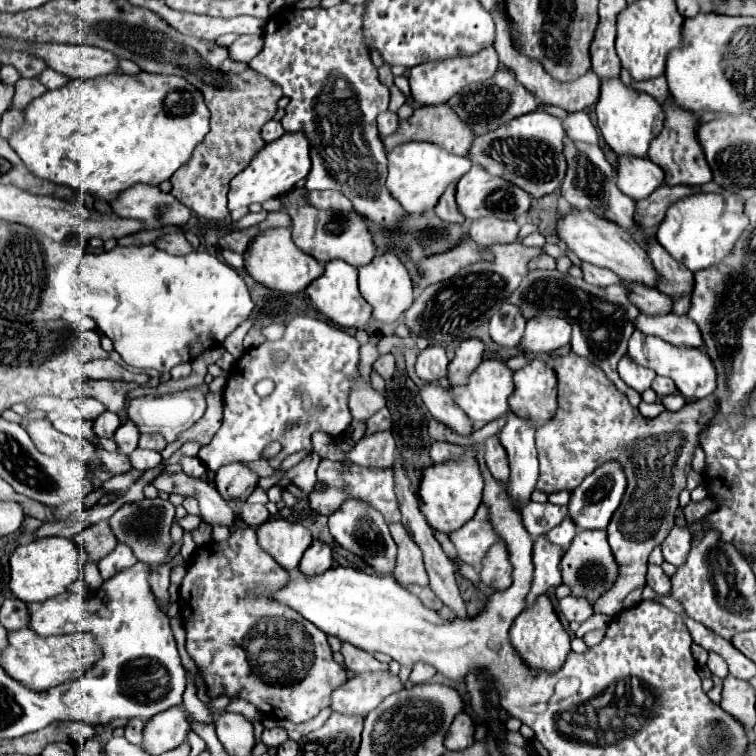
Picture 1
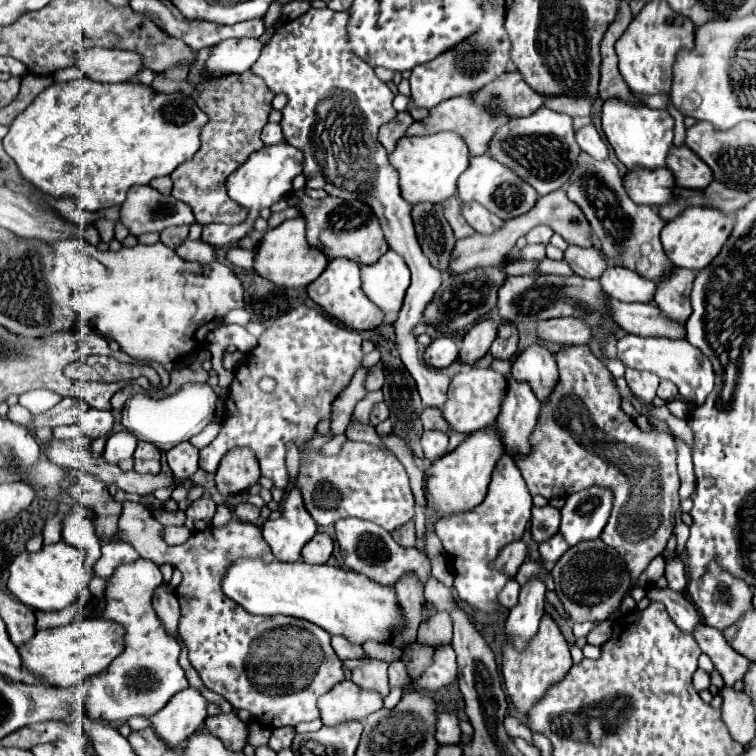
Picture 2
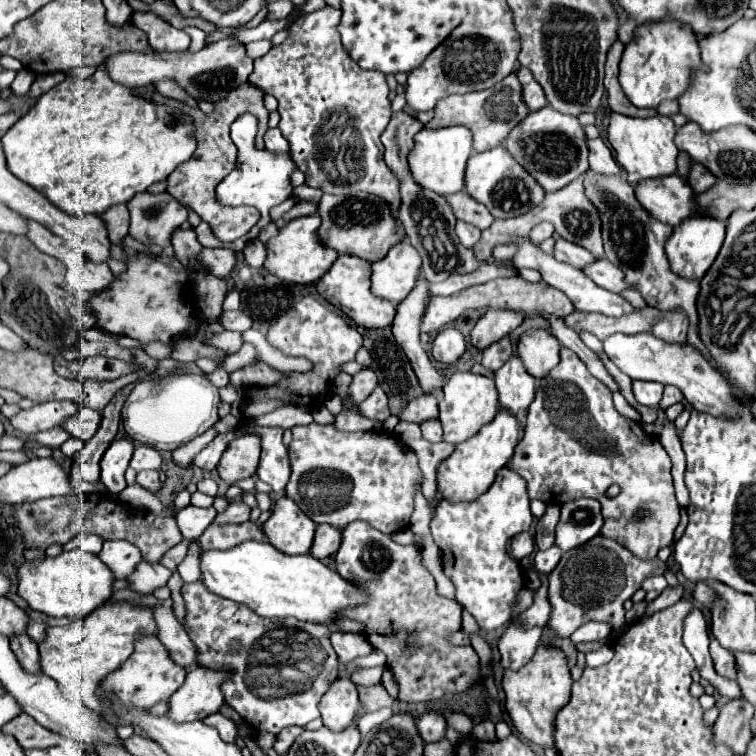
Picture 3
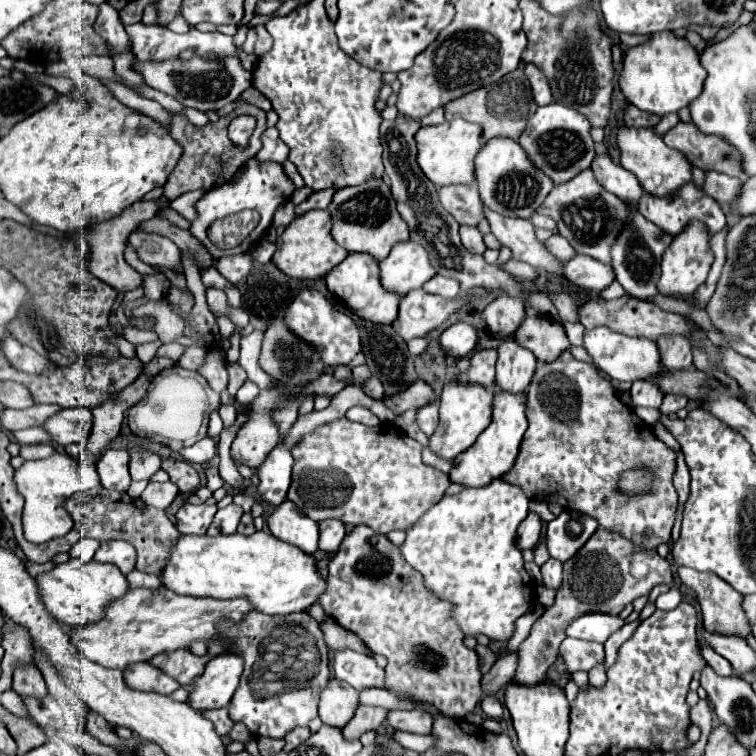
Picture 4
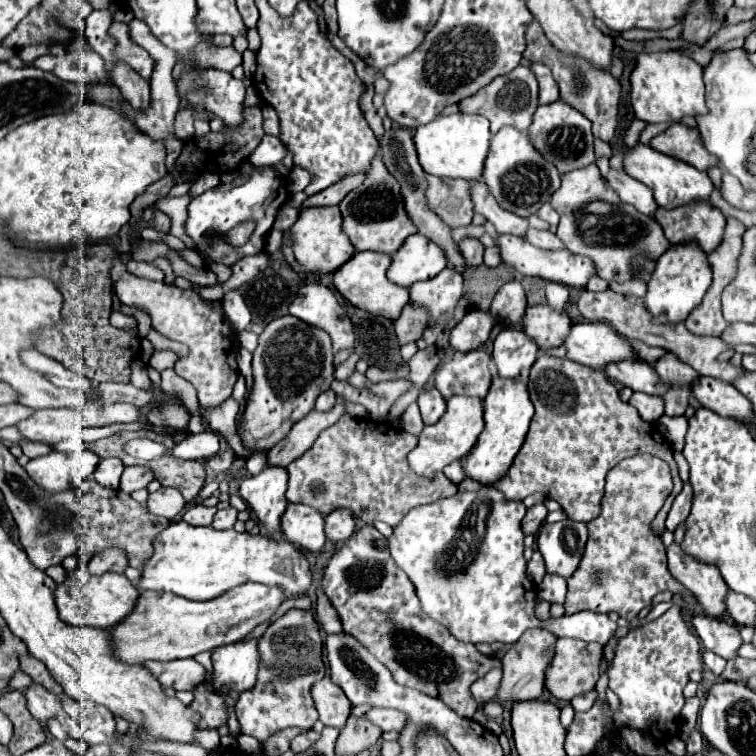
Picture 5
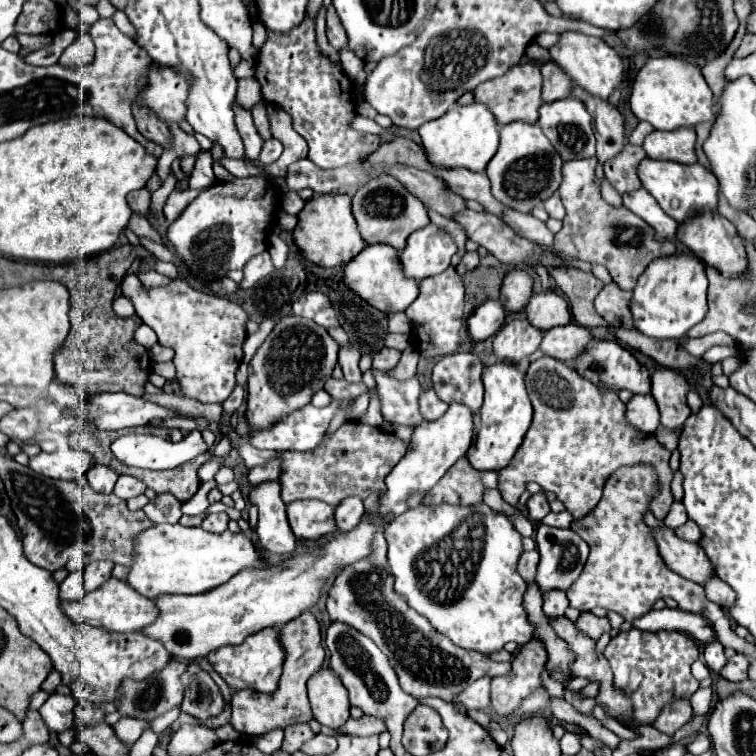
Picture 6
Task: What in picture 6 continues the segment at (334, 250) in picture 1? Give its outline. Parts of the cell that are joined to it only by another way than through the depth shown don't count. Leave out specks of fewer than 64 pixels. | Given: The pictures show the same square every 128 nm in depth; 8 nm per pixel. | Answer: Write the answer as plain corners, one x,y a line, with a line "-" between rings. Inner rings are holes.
380,174
356,190
352,196
352,214
362,238
368,240
368,244
388,244
396,250
406,246
406,240
412,232
430,224
424,204
390,174

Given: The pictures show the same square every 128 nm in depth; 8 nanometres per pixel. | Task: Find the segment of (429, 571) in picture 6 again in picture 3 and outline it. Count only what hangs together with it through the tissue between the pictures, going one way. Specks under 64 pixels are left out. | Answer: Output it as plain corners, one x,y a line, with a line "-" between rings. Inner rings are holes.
506,466
498,472
494,484
488,488
488,492
482,494
478,500
458,502
458,504
450,504
450,502
442,500
440,506
436,508
436,516
430,522
430,530
432,530
434,542
442,550
444,574
456,586
456,600
476,618
478,626
484,630
496,630
496,628
508,624
512,618
510,616
512,602
514,602
516,592
520,588
524,588
524,576
522,576
520,564
508,556
506,544
512,536
528,530
532,520
534,520
534,516
530,514
530,498
526,492
526,480
520,474
510,472
510,468
506,468
-
588,622
584,626
580,626
570,638
572,642
594,642
594,640
602,640
608,638
612,626
604,624
604,622

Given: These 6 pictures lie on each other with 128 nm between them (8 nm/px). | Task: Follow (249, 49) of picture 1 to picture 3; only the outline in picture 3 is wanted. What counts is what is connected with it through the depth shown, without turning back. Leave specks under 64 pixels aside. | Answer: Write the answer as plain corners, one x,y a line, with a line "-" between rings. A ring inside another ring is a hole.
224,38
214,44
206,44
200,52
118,52
116,56
108,56
104,60
108,76
128,88
140,88
154,84
162,78
172,78
178,82
192,98
216,102
222,100
230,90
244,84
252,74
252,58
246,54
246,46

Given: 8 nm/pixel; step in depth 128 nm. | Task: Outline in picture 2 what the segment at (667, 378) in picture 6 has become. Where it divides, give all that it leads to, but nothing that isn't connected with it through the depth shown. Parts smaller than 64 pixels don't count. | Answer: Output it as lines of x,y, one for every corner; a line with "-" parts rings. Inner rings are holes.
672,268
672,276
664,280
664,284
658,284
654,302
658,308
672,320
684,324
692,312
690,308
690,292
692,292
692,282
696,274
692,270
684,268
-
660,382
660,386
658,386
658,396
660,396
662,400
670,402
670,400
674,400
674,398
678,396
678,388
676,388
674,384
670,384
670,382

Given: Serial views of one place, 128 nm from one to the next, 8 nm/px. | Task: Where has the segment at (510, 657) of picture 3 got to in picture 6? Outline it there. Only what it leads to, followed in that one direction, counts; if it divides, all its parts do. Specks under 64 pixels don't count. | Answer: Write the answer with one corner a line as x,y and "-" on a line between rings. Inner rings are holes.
484,676
480,680
476,680
474,684
470,684
460,696
458,700
462,704
466,704
468,710
482,710
490,706
490,676

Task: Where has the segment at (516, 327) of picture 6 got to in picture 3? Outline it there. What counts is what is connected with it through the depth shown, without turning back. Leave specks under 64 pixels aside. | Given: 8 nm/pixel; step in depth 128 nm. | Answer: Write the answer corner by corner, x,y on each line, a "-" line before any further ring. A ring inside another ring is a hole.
512,356
498,372
496,372
496,388
498,388
498,404
506,408
516,418
528,412
528,406
536,394
536,380
526,372
522,360

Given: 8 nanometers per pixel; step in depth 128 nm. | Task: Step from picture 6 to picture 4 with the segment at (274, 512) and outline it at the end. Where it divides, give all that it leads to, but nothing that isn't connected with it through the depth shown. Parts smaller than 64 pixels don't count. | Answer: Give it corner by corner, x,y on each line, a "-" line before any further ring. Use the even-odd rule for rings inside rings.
284,442
272,448
268,458
258,468
260,484
256,486
262,500
272,506
278,506
286,500
286,492
290,486
290,472
292,472
292,454
284,448

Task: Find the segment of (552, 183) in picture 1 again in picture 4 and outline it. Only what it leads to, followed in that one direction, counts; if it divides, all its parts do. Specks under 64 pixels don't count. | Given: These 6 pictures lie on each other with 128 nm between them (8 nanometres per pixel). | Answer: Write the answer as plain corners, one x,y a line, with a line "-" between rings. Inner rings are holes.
556,102
534,112
534,116
526,124
524,134
518,138
518,144
528,154
528,160
532,160
532,164
536,164
536,168
540,168
554,184
572,180
582,170
590,168
594,160
594,142
590,136
588,118

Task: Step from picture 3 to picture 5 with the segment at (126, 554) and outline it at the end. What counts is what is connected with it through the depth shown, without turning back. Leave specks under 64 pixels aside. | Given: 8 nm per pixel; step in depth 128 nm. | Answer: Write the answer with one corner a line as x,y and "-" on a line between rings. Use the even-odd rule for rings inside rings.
108,548
108,552
100,552
90,560
90,574
102,574
102,572
124,572
128,566
126,552
120,552
120,548

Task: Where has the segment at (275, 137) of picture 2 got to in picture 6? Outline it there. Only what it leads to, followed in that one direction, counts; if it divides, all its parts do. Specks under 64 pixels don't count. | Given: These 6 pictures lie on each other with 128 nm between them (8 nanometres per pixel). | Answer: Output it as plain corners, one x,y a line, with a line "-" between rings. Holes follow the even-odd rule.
270,138
264,142
264,148
260,152
260,162
262,164
272,164
278,160
278,156
282,154
282,144
276,138

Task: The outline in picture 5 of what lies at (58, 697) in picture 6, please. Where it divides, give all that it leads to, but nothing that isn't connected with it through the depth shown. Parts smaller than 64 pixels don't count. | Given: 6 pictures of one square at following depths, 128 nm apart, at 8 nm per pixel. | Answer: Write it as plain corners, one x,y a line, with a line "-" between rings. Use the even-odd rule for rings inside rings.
30,684
24,690
24,696
26,696
26,708
42,724
46,724
48,718
60,714
60,700
54,694
50,694
44,686

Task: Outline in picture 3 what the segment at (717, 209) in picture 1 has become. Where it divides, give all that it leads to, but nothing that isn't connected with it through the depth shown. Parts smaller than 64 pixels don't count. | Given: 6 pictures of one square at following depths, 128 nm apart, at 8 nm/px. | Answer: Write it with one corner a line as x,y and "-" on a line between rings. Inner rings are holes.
690,216
688,220
684,220
684,224
678,224
672,230
672,236
668,236
668,244
664,246
672,272
690,280
692,278
700,280
718,256
724,242
724,232
726,232
726,224
710,216

